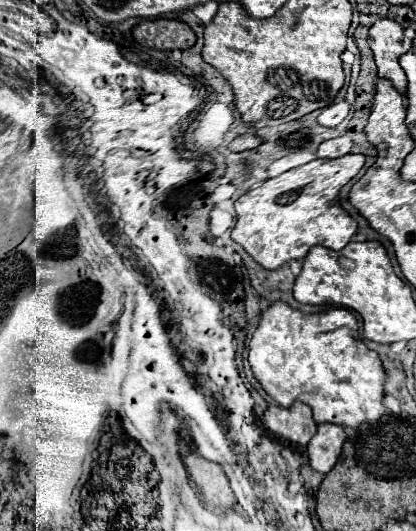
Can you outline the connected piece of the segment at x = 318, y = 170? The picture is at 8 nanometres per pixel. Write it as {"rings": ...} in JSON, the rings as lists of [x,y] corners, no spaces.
{"rings":[[[349,153],[337,159],[315,159],[267,179],[235,201],[237,225],[231,231],[231,239],[265,269],[277,269],[291,259],[303,259],[315,245],[341,251],[355,235],[357,223],[339,203],[335,203],[337,193],[361,171],[363,165],[365,155]]]}

